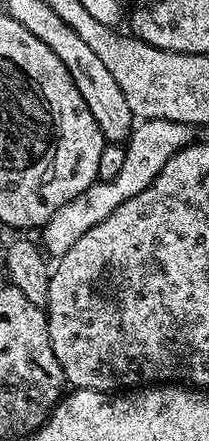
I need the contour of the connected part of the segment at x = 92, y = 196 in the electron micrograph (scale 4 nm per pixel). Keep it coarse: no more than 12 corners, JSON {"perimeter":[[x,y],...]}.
{"perimeter":[[138,121],[123,168],[40,227],[53,260],[146,190],[190,139],[184,122]]}

